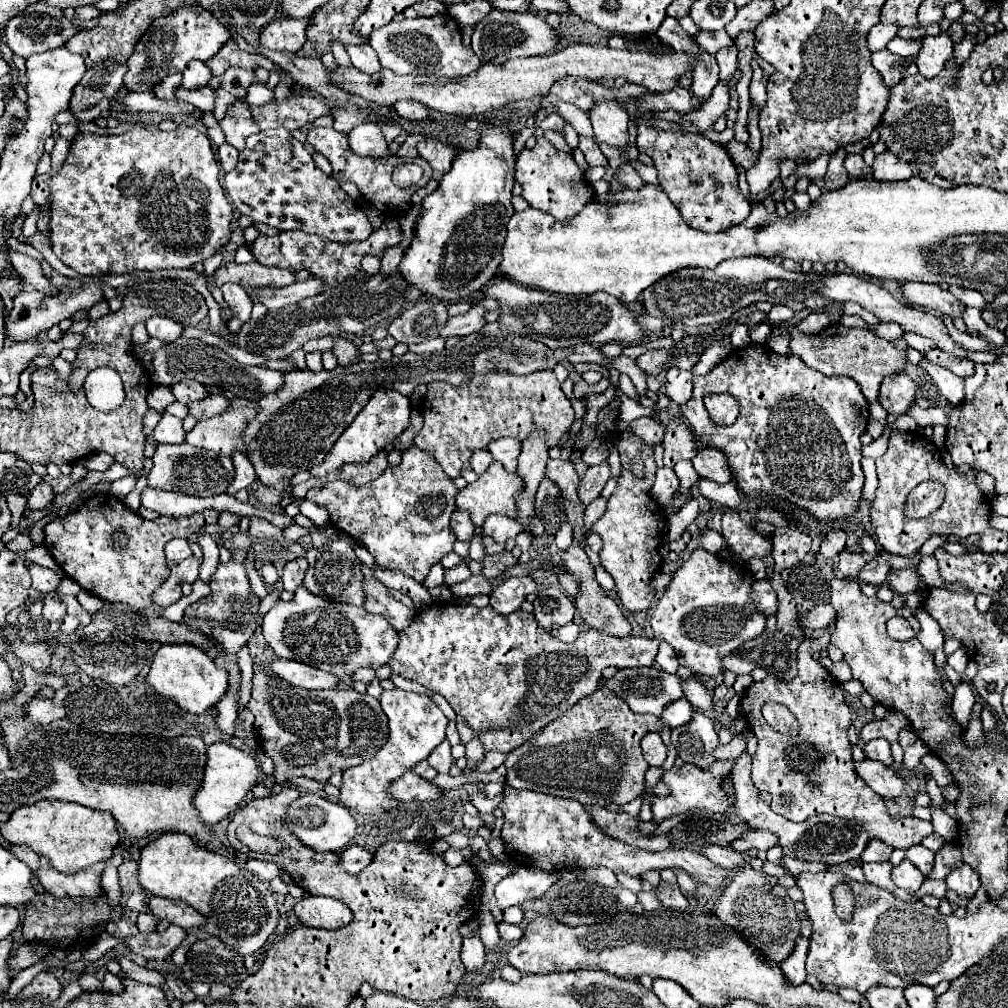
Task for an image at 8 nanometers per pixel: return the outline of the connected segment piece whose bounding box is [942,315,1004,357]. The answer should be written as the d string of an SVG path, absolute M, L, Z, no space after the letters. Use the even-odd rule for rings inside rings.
M942 316L944 324L951 338L958 343L961 343L964 348L970 351L987 351L995 355L1002 356L1004 354L1001 347L989 344L985 339L979 336L970 336L967 332L959 331L953 324L953 320L949 316Z

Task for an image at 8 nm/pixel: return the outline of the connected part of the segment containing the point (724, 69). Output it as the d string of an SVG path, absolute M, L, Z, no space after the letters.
M736 44L716 52L716 60L718 60L718 66L720 66L720 80L728 80L734 74L734 70L736 70L736 54L738 54Z

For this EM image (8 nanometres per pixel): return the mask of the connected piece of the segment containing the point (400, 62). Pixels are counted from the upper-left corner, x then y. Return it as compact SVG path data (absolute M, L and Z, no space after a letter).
M450 16L414 18L402 22L390 22L368 36L370 46L380 56L380 64L390 68L394 74L434 74L442 78L466 76L480 68L476 54L462 44L460 26Z

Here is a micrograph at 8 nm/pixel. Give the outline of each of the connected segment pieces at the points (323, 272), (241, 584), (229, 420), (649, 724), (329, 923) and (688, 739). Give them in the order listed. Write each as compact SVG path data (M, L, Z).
M394 220L394 228L380 228L376 232L370 234L368 240L364 242L348 242L348 244L340 244L340 242L328 242L322 240L318 236L310 236L304 234L300 230L296 232L280 232L278 236L260 236L254 244L252 244L252 254L254 258L264 264L264 266L278 266L278 268L288 268L288 270L300 270L300 266L304 266L310 274L324 278L326 282L340 282L346 276L352 276L360 270L360 260L364 254L382 254L384 248L388 246L396 246L402 242L402 232L400 232L400 224Z
M242 550L232 552L232 558L226 564L218 564L216 572L210 578L210 588L212 592L206 598L200 598L196 604L192 604L190 608L186 608L186 616L196 616L196 618L206 618L206 620L214 620L214 622L230 622L236 624L240 628L248 626L248 624L258 624L260 626L260 598L256 594L252 594L250 590L250 582L246 576L246 570L242 566Z
M238 398L224 414L198 422L190 434L186 434L186 440L190 440L192 446L202 446L206 450L214 450L216 454L230 456L234 450L244 452L242 432L256 416L256 410L256 402Z
M608 688L576 702L564 718L554 720L506 758L506 784L520 790L572 798L588 806L624 806L644 792L644 772L650 768L640 754L640 740L648 732L668 728L652 714L632 714L630 706Z
M306 896L296 902L294 912L300 924L324 930L342 928L352 920L352 912L344 902L326 896Z
M694 712L694 718L688 724L672 728L672 744L686 764L708 770L716 760L714 750L720 742L714 732L714 722L702 712Z

